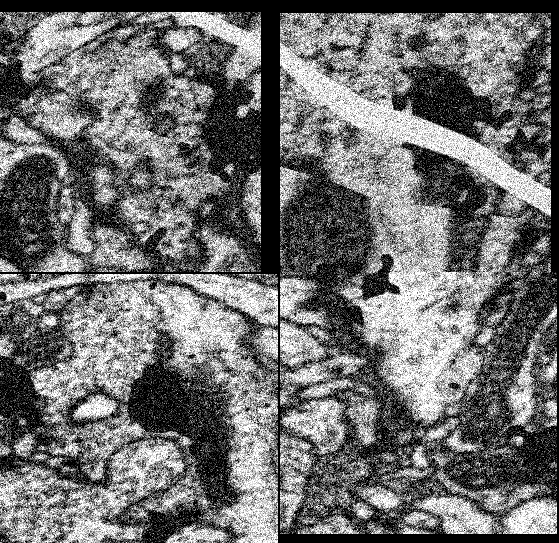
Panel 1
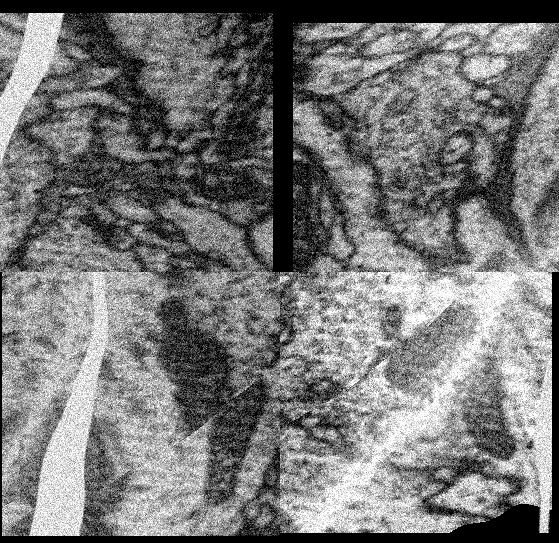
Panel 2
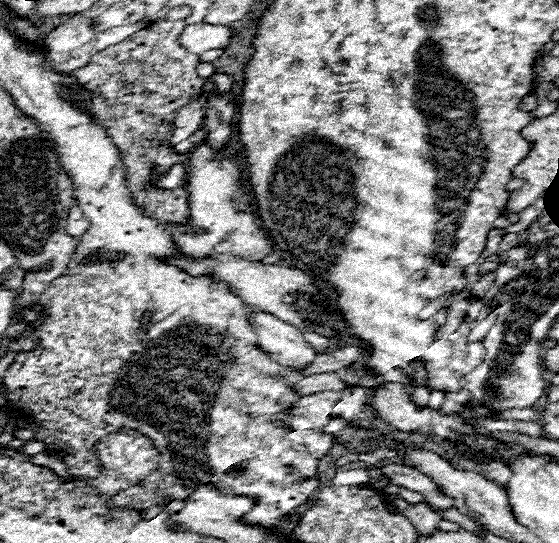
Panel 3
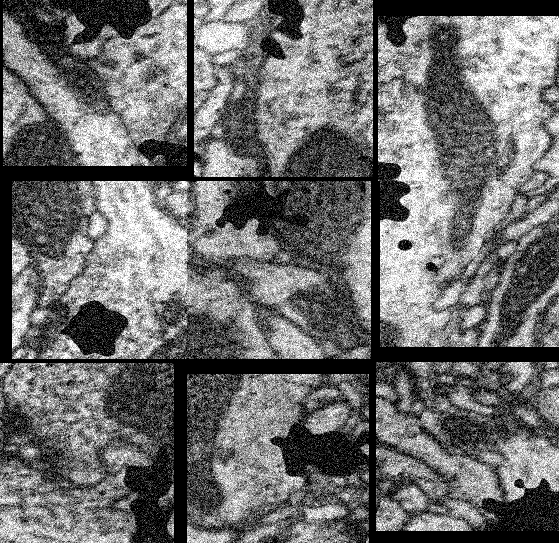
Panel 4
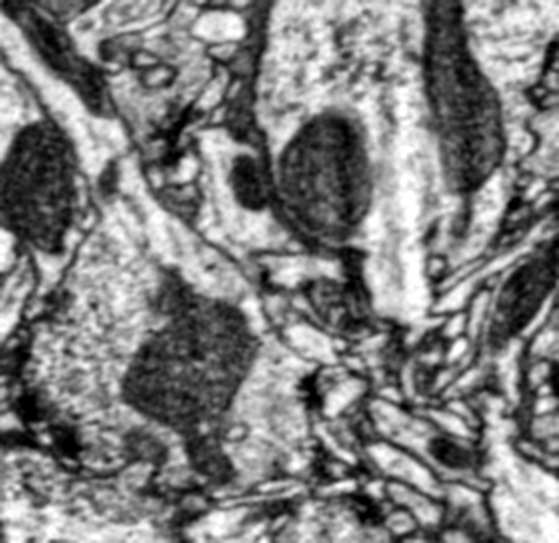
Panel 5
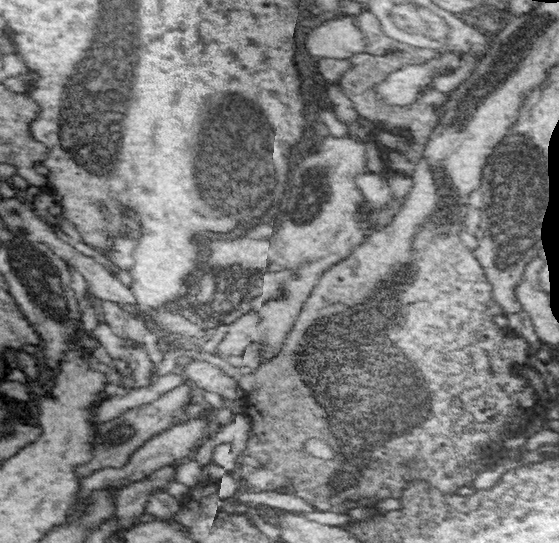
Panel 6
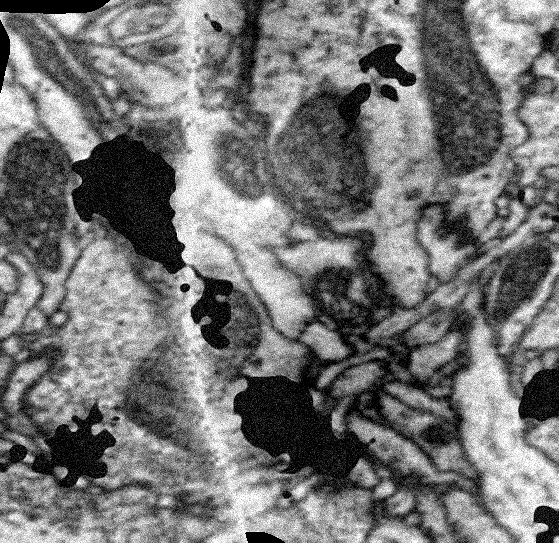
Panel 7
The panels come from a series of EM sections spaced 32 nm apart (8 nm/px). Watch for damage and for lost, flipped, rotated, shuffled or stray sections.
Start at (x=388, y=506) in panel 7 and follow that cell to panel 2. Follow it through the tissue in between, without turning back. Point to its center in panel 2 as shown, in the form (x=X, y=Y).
(x=156, y=260)

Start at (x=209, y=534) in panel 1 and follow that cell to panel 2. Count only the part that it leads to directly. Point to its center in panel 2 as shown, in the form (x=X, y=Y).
(x=471, y=493)

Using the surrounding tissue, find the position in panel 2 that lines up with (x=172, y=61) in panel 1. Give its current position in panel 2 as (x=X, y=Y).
(x=474, y=88)

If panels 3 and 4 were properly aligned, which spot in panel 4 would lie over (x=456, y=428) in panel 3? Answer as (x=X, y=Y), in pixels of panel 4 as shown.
(x=450, y=412)

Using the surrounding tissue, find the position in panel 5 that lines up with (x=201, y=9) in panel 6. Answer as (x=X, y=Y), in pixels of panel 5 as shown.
(x=360, y=24)

